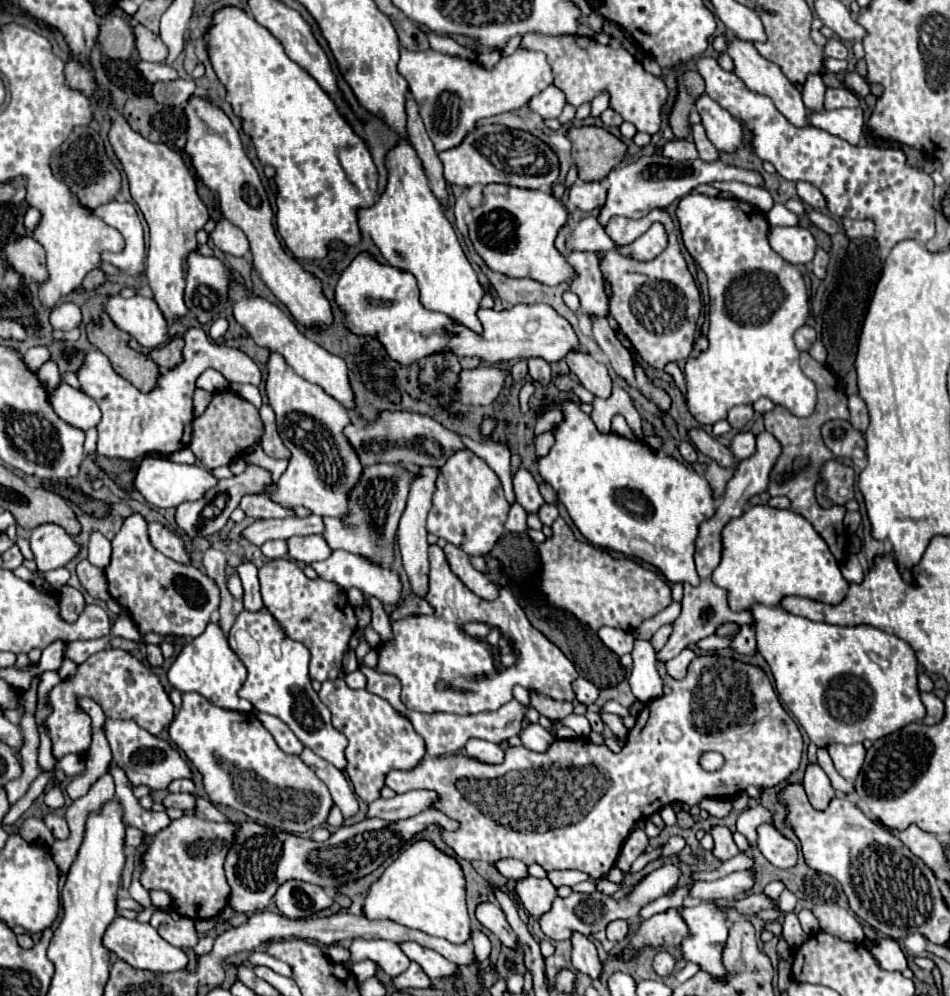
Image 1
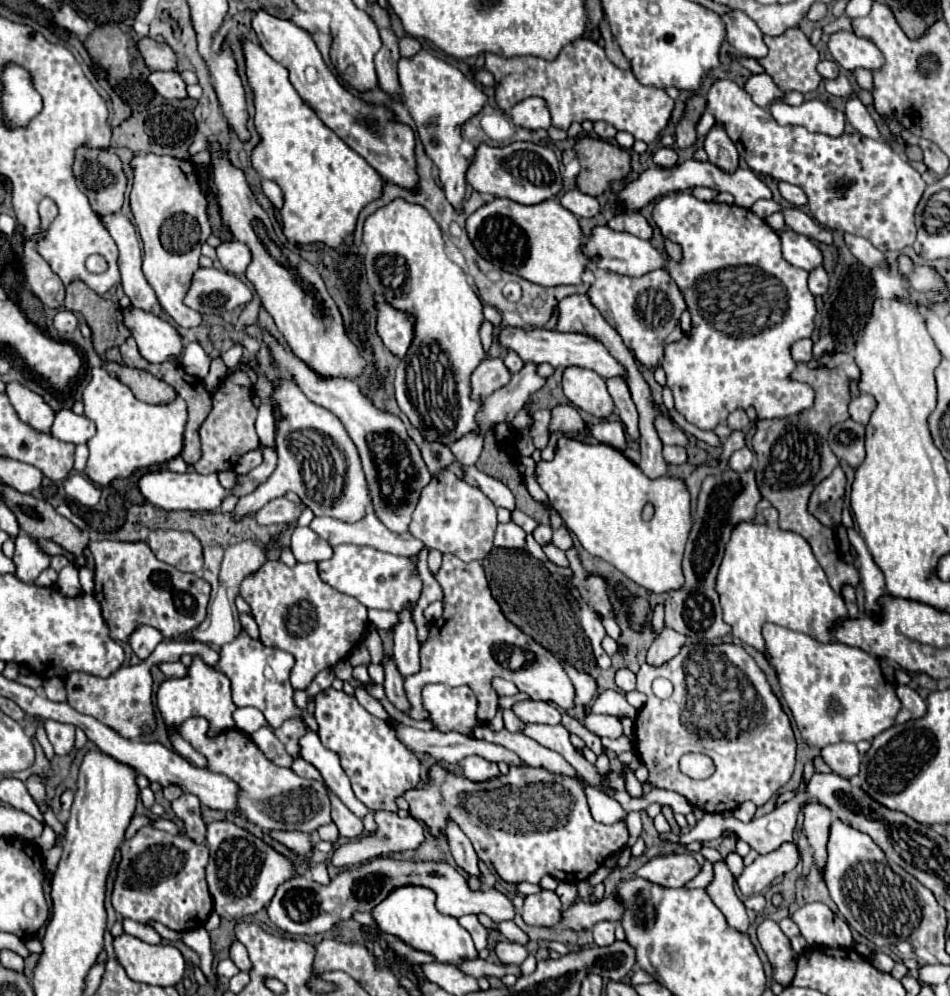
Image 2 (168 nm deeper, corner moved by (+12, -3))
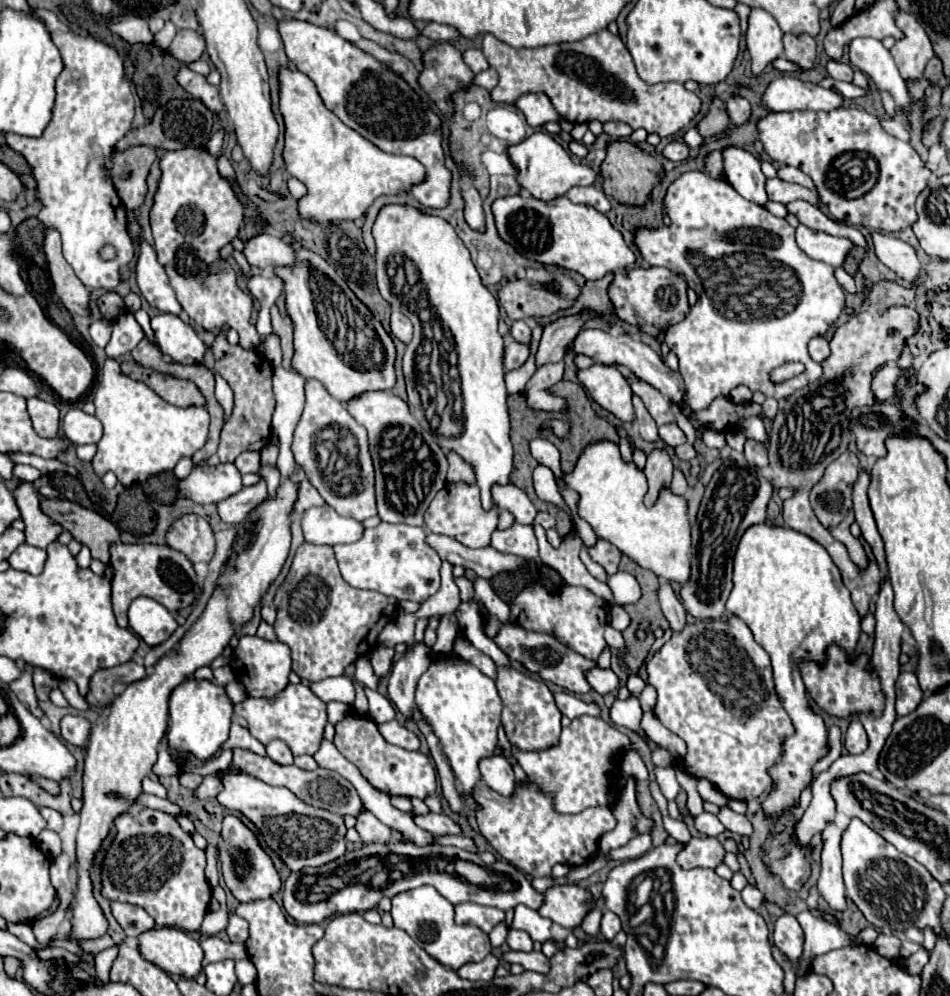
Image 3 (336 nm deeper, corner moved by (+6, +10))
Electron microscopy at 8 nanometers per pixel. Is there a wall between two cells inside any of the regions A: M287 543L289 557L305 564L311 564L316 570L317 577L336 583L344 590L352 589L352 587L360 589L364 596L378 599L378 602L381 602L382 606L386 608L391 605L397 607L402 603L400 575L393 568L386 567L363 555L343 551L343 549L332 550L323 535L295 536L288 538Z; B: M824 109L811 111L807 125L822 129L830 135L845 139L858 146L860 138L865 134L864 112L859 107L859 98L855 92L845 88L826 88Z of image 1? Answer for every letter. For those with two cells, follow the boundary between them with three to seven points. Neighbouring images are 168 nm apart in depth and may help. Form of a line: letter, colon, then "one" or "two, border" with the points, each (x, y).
A: two, border (333, 550), (328, 557), (314, 561), (311, 564)
B: two, border (858, 106), (841, 107), (824, 108)

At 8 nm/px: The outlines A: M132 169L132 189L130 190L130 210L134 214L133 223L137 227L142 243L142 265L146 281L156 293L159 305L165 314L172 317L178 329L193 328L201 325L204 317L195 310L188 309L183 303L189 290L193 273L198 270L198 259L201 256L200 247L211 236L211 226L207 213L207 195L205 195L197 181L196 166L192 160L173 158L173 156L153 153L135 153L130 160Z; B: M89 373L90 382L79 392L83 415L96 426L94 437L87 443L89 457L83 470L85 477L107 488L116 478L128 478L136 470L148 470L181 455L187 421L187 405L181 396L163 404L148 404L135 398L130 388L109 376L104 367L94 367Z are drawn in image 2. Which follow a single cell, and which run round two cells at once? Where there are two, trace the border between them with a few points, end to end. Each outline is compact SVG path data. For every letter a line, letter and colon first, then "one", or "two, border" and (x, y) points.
A: one
B: one

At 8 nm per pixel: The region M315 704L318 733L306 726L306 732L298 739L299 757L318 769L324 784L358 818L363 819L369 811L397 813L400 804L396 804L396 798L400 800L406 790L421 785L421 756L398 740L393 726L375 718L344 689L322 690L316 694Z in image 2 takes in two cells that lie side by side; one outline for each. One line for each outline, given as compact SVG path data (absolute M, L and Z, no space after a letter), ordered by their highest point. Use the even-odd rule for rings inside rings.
M344 689L322 690L316 694L315 704L317 734L322 745L340 757L356 798L373 813L380 810L397 813L400 804L396 804L396 798L400 800L406 790L421 785L421 756L398 740L393 726L375 718L359 705L355 695L346 694Z
M308 725L304 735L298 739L298 744L300 747L299 757L315 766L320 772L324 784L329 786L334 794L338 795L340 801L351 812L363 819L366 813L369 813L369 809L356 798L350 780L341 766L338 754L324 747L318 734L308 728Z

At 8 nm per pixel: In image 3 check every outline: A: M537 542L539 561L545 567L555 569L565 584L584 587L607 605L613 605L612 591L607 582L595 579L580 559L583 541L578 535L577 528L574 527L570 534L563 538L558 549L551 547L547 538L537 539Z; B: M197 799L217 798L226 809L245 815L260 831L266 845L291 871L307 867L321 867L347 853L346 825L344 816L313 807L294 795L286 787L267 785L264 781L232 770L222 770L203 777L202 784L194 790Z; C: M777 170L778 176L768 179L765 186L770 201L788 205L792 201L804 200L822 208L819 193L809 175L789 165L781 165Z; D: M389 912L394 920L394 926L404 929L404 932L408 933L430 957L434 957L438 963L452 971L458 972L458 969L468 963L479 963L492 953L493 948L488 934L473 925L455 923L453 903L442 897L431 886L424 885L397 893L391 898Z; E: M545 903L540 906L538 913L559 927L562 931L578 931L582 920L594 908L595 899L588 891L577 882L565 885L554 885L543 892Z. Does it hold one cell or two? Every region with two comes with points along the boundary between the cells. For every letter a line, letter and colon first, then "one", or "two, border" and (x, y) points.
A: one
B: two, border (218, 773), (222, 788), (217, 797)
C: two, border (777, 177), (796, 183), (814, 190)
D: one
E: one

